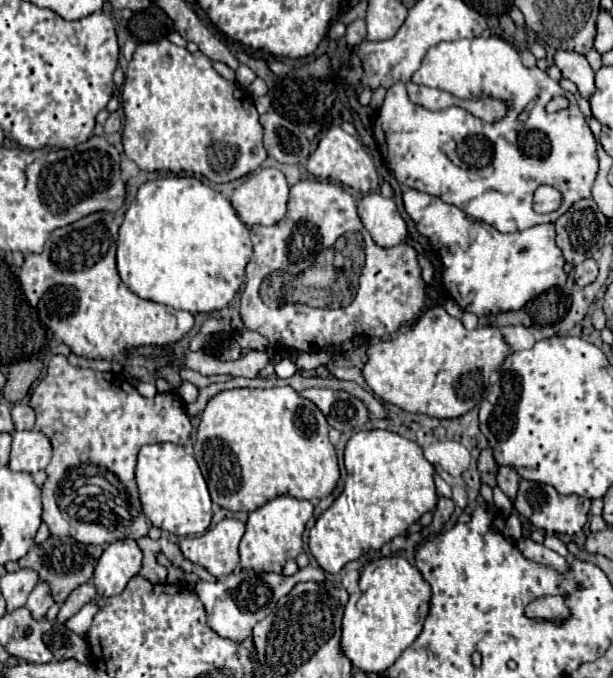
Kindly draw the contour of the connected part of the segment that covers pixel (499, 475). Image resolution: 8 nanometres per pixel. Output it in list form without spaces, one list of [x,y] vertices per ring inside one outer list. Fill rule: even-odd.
[[[498,466],[498,472],[496,472],[496,482],[500,486],[500,490],[510,498],[514,500],[516,492],[518,492],[518,474],[514,468],[510,466]]]

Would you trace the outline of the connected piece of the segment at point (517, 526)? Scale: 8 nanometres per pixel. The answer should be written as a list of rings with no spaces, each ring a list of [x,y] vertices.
[[[512,514],[512,516],[506,520],[506,526],[504,526],[502,534],[504,534],[508,540],[512,540],[512,542],[516,542],[516,540],[522,538],[522,522],[520,522],[520,518],[518,518],[516,514]]]

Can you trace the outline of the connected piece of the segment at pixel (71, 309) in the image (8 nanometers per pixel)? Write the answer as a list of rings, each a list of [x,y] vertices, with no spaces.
[[[96,212],[70,226],[52,232],[52,236],[44,246],[44,252],[26,254],[20,272],[22,290],[32,308],[38,310],[42,324],[52,332],[52,336],[58,342],[70,346],[70,350],[82,358],[122,362],[130,348],[146,344],[152,346],[172,344],[184,338],[194,328],[194,316],[190,312],[142,300],[122,284],[116,270],[116,240],[118,240],[118,224],[114,222],[114,216],[110,216],[108,212]]]

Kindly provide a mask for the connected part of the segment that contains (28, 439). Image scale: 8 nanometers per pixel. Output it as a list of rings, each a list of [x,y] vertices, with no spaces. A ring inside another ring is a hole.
[[[24,430],[12,434],[12,452],[10,452],[10,470],[34,474],[44,470],[52,458],[50,440],[42,432]]]

